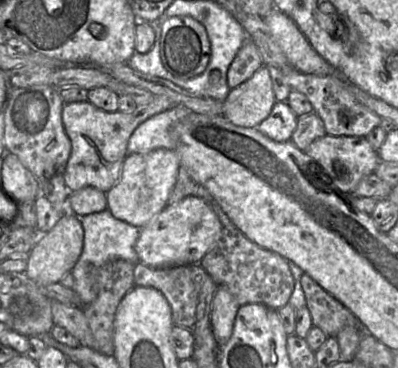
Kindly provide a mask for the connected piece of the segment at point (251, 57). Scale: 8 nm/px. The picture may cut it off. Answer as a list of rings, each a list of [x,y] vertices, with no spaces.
[[[247,37],[227,72],[227,84],[230,90],[248,80],[262,65],[257,46]]]

